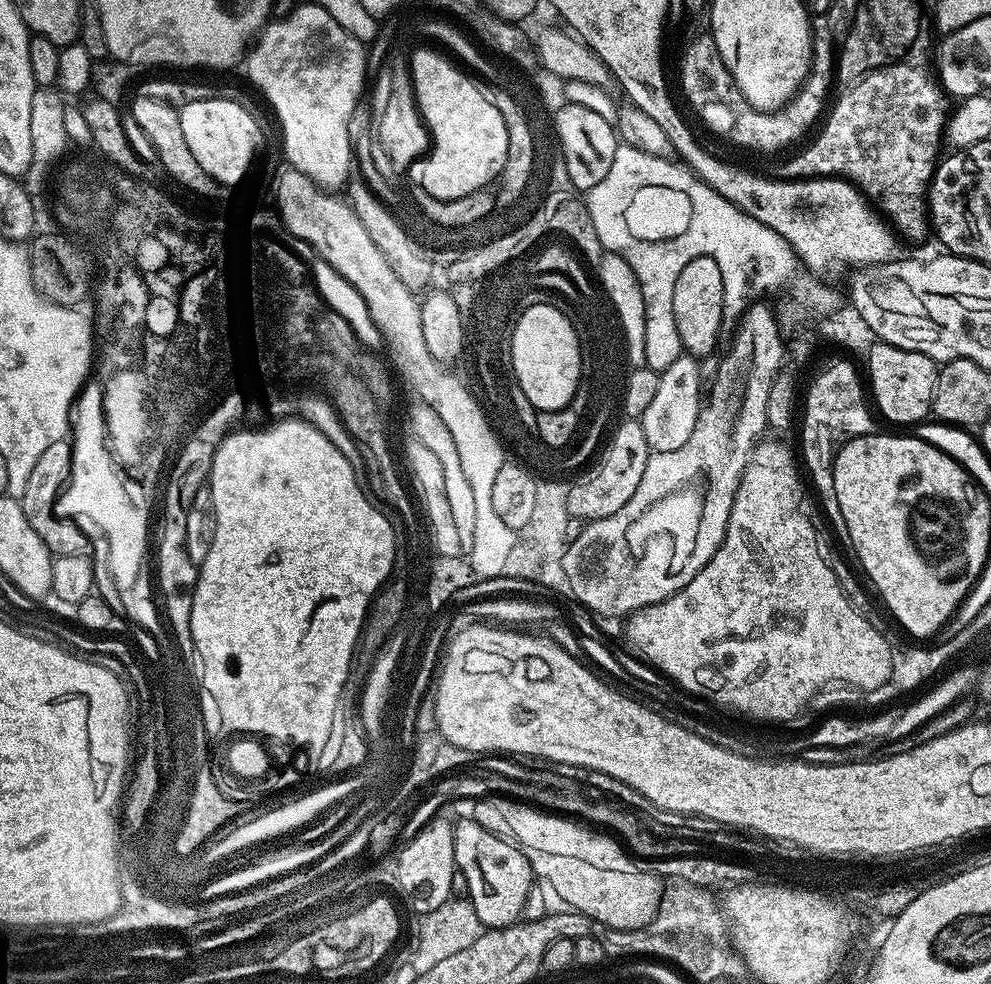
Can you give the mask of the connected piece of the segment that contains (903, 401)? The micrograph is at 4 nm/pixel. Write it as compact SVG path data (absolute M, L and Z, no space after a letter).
M883 342L873 343L872 349L866 354L866 360L866 380L870 385L870 396L874 401L875 411L877 408L892 424L919 425L929 419L938 371L937 361L926 354L902 350L898 346Z

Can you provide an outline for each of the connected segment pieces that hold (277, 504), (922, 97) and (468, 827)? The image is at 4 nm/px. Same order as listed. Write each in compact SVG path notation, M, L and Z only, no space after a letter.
M299 418L284 420L281 424L274 425L273 428L262 429L261 432L240 431L236 430L229 434L220 443L212 459L210 488L212 486L212 512L216 515L216 529L212 532L212 545L209 546L208 553L204 556L204 564L202 560L198 568L196 589L192 595L192 609L190 610L190 625L196 637L198 652L204 655L204 665L200 669L206 673L206 684L211 686L212 696L218 698L224 719L228 719L234 728L270 730L275 736L299 738L307 742L311 747L318 747L320 740L326 735L327 724L333 721L334 706L337 703L338 694L342 691L342 684L346 682L347 670L350 666L348 648L352 648L352 639L356 636L356 624L360 624L360 616L364 612L364 600L368 600L368 592L372 592L372 588L376 588L376 584L380 584L380 576L384 576L384 572L388 572L388 560L392 560L392 532L388 532L386 521L380 520L380 508L368 501L368 498L370 499L369 493L364 488L365 493L360 489L360 484L356 481L356 476L358 476L357 469L352 468L350 462L346 462L346 458L342 458L342 454L338 454L337 448L322 434L318 434L318 430L314 430L314 426L310 426L305 420Z
M897 62L869 72L862 80L855 81L848 92L827 113L824 129L811 137L812 152L808 148L792 156L781 166L779 175L785 180L811 180L813 178L839 178L855 184L864 199L882 213L883 219L905 241L920 244L930 236L928 210L928 186L936 172L940 152L940 140L945 139L950 100L933 73L916 64Z
M461 819L454 828L454 858L468 887L467 899L485 929L506 928L525 915L528 895L534 887L532 862L511 839L495 836L478 822Z

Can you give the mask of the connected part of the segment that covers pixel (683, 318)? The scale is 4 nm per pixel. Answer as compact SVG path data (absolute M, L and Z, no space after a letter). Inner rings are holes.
M714 256L694 258L694 262L689 262L682 274L678 274L678 282L674 282L674 323L678 326L680 347L693 358L710 355L720 340L720 327L724 324L724 272L719 263Z

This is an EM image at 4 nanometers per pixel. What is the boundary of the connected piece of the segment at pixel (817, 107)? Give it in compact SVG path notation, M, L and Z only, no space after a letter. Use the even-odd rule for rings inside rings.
M816 44L808 77L793 99L777 112L759 112L757 108L751 108L743 100L738 108L734 108L734 114L740 118L740 122L736 124L736 128L732 126L725 130L723 135L728 140L733 140L740 148L753 148L756 152L780 152L783 148L790 147L795 140L802 139L804 135L807 137L813 131L812 123L816 119L819 121L825 111L824 99L828 96L828 87L831 84L834 84L833 49L826 44ZM820 111L822 111L821 116Z

